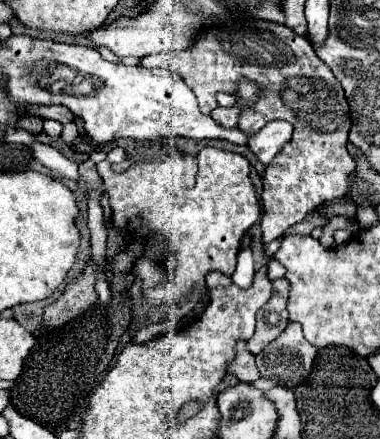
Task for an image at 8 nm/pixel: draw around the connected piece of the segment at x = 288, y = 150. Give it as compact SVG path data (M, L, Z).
M229 22L229 26L219 28L209 28L197 42L195 48L179 54L151 54L141 58L141 66L145 68L165 68L173 74L179 74L185 84L193 90L197 96L199 108L203 114L211 114L217 106L215 102L215 92L227 92L235 94L237 90L237 80L251 78L261 86L261 96L255 104L255 110L247 110L241 114L239 128L247 134L258 132L265 124L274 120L284 120L293 124L293 136L291 140L282 148L280 153L273 159L271 164L265 168L263 176L263 216L261 216L261 244L267 246L275 238L283 236L285 230L291 224L301 222L309 210L337 200L345 196L351 188L351 176L355 174L355 162L347 152L347 134L351 128L351 116L349 116L349 106L343 94L343 88L339 80L333 76L329 66L317 58L313 52L311 44L307 42L305 36L295 34L287 26L279 26L273 22Z

